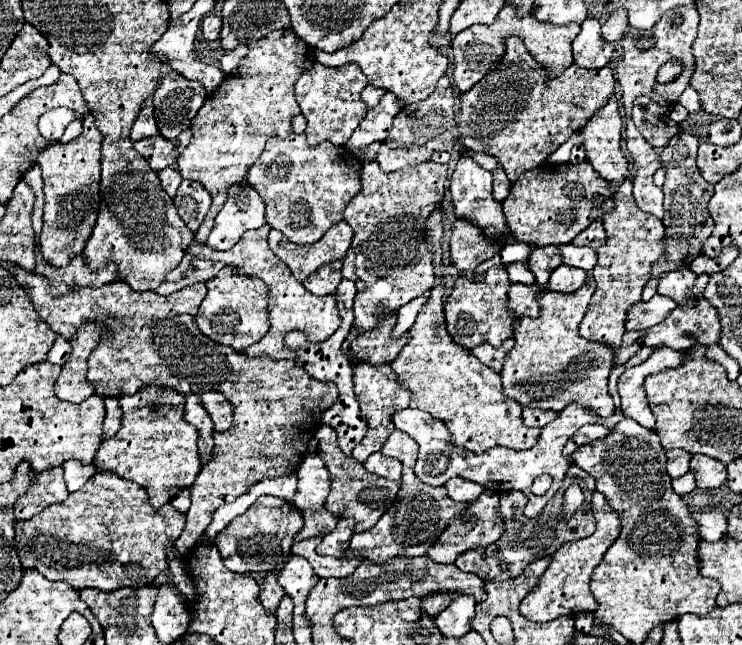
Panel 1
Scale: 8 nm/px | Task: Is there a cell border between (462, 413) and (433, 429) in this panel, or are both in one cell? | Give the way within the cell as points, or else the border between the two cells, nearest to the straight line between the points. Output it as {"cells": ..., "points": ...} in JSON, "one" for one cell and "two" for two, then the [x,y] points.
{"cells":"two","points":[[409,407],[426,410],[433,418],[444,422],[450,434],[450,441],[455,446],[468,450],[470,453],[484,454],[494,447],[505,448]]}

